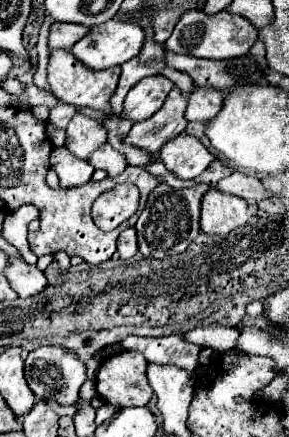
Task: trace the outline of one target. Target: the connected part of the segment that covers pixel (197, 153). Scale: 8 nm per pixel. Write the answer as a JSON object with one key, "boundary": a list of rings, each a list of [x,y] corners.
{"boundary":[[[179,134],[177,138],[171,138],[161,146],[159,158],[179,178],[191,180],[199,176],[215,156],[203,146],[199,138],[191,134]]]}

